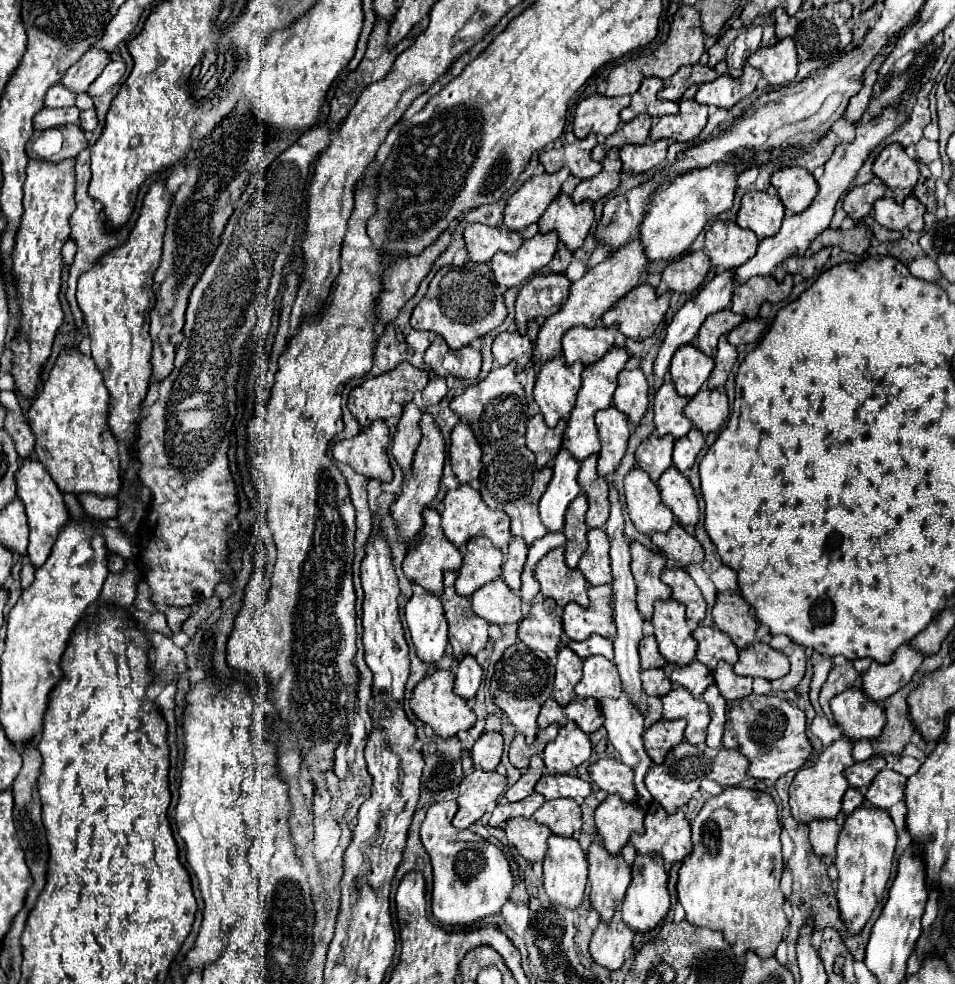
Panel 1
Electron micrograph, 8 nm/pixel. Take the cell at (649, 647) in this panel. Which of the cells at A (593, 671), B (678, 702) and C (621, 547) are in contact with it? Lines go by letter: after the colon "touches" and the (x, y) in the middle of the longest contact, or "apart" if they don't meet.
A: apart
B: apart
C: touches (638, 652)

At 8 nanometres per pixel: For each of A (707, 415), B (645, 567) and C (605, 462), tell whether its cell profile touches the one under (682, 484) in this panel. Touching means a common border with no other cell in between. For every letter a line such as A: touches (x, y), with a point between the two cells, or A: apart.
A: apart
B: apart
C: apart

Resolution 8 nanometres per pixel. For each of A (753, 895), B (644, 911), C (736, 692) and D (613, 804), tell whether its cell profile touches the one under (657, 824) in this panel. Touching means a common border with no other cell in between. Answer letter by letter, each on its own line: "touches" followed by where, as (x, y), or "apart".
A: touches (691, 842)
B: touches (655, 853)
C: apart
D: touches (643, 825)

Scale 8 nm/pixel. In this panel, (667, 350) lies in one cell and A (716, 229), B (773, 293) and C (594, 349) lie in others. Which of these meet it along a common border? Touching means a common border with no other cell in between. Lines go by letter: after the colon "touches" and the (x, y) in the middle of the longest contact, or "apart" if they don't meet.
A: touches (726, 269)
B: touches (732, 296)
C: apart

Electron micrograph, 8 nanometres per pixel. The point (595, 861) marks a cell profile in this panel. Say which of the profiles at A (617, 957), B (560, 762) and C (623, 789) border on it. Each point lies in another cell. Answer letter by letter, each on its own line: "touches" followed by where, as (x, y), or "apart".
A: touches (612, 917)
B: apart
C: apart

